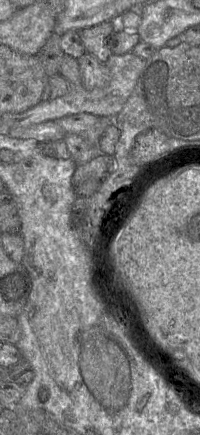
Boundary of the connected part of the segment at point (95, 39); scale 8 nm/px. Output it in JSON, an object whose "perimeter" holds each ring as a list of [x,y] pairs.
{"perimeter":[[[104,21],[82,29],[80,37],[86,52],[94,55],[98,61],[105,63],[113,54],[110,39],[117,28],[115,21]]]}

